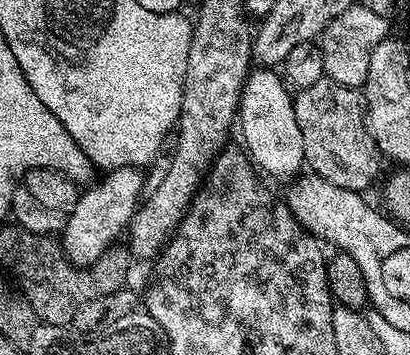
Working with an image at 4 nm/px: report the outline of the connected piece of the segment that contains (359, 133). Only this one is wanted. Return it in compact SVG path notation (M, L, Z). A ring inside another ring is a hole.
M325 78L314 82L314 86L299 89L292 105L302 134L304 162L315 175L326 178L326 182L334 182L334 186L358 193L375 182L382 157L368 128L363 95L357 89Z

